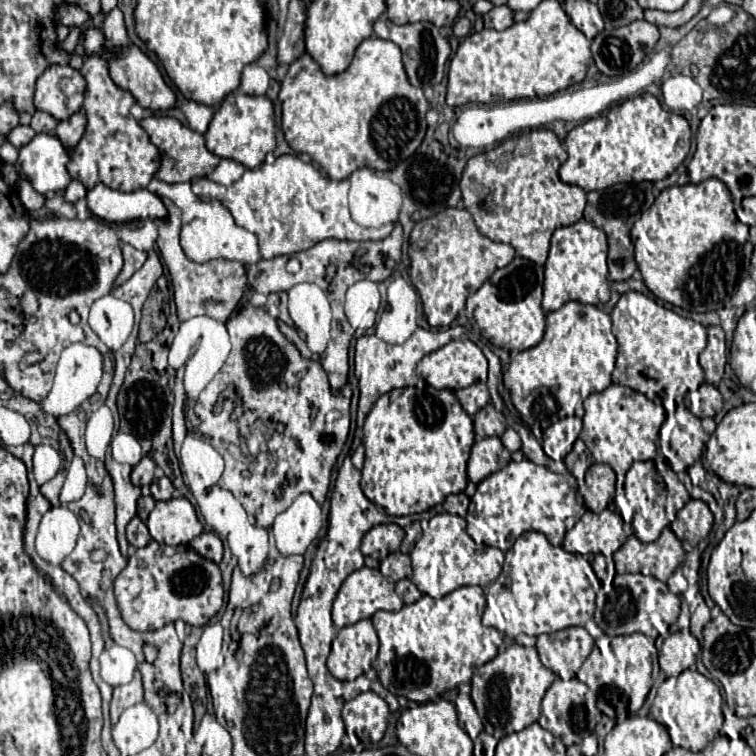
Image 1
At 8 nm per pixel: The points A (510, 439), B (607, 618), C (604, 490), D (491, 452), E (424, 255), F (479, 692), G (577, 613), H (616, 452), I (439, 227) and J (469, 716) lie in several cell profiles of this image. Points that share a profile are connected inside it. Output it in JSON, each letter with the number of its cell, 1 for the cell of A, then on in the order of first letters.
{"A":1,"B":2,"C":3,"D":4,"E":5,"F":6,"G":7,"H":8,"I":5,"J":9}

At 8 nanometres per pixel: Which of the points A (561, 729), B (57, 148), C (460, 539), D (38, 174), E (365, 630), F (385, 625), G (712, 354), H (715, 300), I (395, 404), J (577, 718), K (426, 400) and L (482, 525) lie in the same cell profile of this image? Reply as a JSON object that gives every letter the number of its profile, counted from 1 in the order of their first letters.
{"A":1,"B":2,"C":3,"D":2,"E":4,"F":5,"G":6,"H":7,"I":8,"J":1,"K":8,"L":9}

